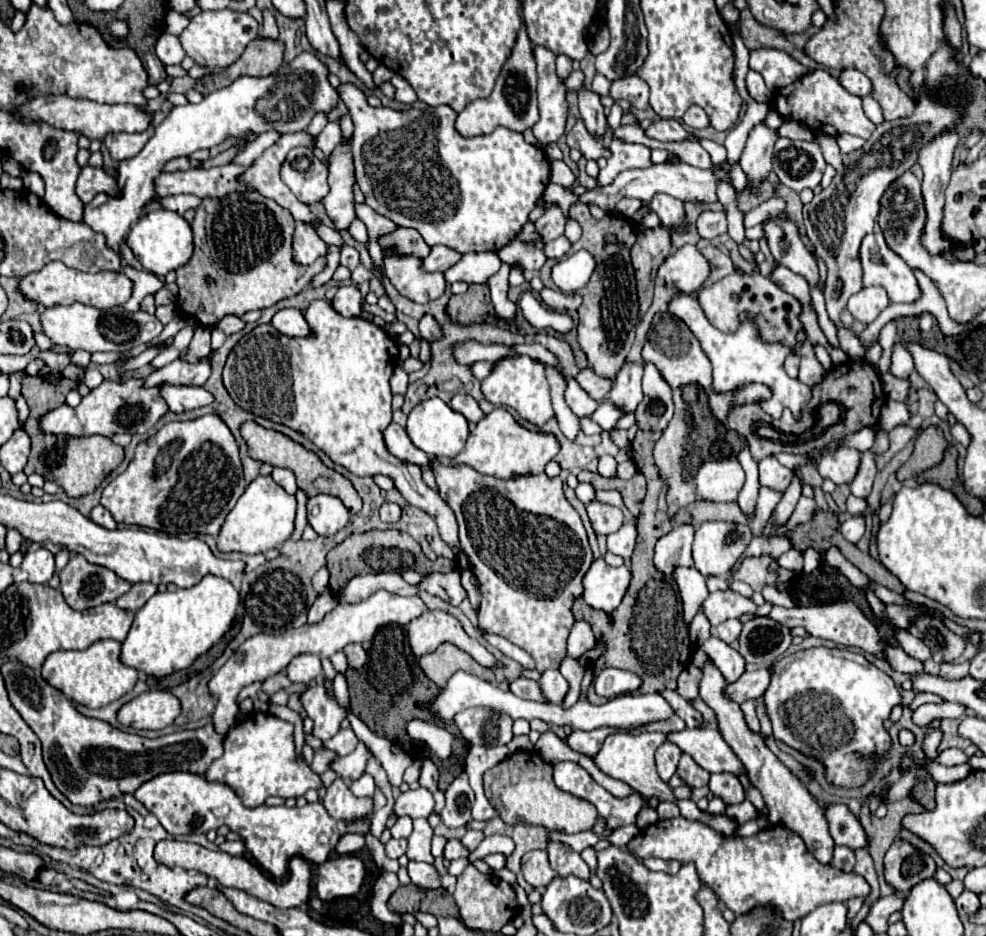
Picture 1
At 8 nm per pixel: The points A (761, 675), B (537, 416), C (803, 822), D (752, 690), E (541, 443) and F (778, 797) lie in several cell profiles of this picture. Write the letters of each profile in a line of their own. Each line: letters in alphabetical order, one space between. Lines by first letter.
A D
B
C F
E

